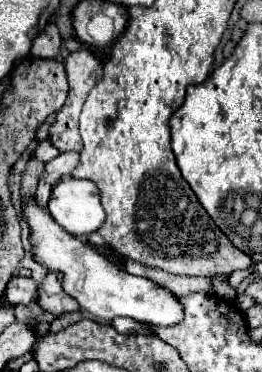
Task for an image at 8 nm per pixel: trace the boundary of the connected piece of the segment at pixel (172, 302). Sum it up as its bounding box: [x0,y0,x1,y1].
[24,200,184,326]

